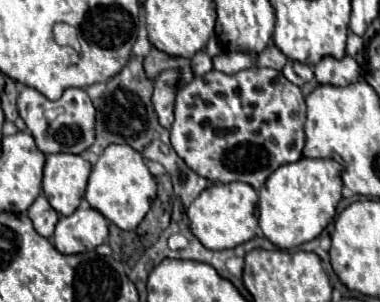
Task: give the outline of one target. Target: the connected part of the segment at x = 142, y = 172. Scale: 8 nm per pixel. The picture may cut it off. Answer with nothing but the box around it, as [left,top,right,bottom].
[85,145,155,231]

